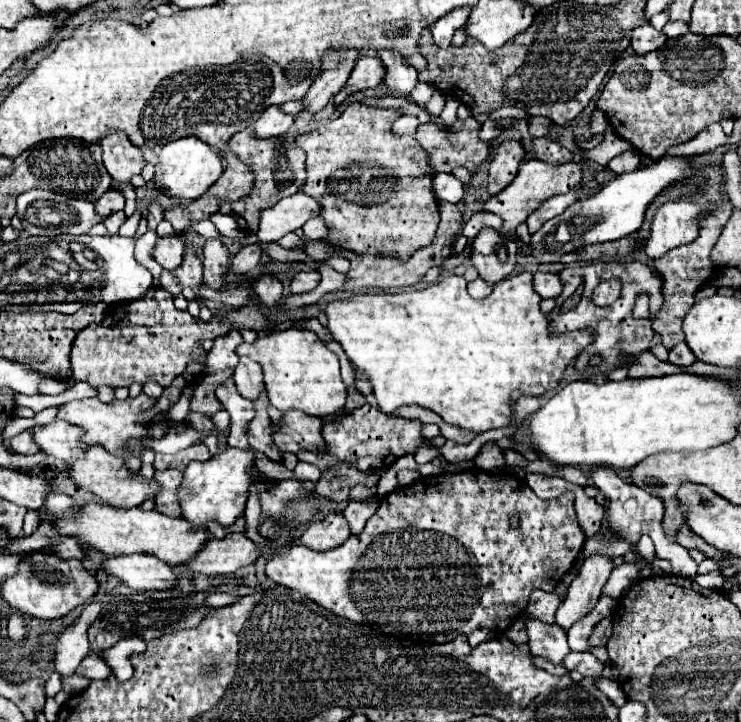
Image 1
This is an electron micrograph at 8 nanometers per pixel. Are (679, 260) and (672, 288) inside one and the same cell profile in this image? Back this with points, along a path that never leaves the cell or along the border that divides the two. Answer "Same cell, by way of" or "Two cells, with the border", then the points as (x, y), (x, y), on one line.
Same cell, by way of (668, 272)

